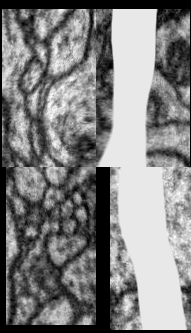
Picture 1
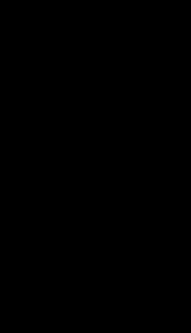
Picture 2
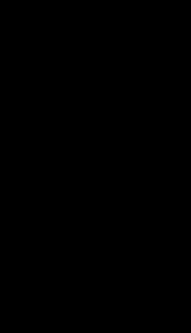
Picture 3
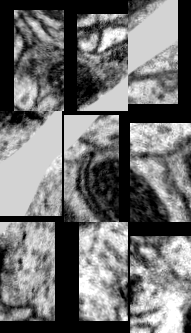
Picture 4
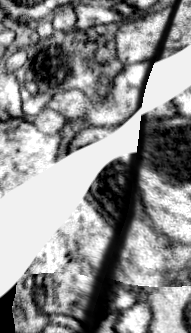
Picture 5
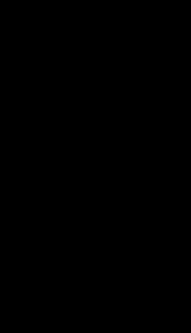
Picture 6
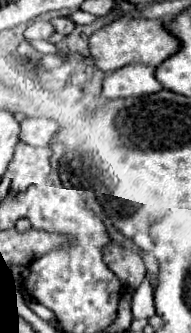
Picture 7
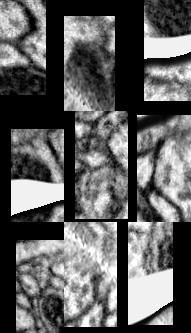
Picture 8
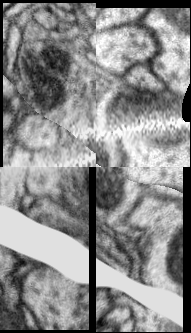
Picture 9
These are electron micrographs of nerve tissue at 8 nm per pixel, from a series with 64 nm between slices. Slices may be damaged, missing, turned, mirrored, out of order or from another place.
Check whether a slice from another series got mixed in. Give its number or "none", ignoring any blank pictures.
1

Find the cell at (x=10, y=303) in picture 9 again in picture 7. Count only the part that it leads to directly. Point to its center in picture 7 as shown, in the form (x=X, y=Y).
(x=6, y=132)

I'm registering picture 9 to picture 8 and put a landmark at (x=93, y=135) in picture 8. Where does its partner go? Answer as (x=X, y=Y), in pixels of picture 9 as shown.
(x=76, y=26)

